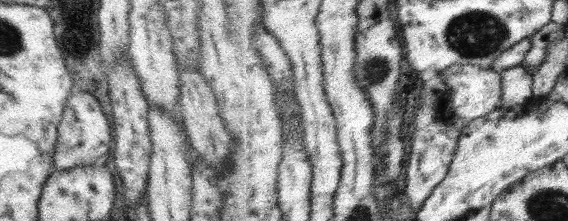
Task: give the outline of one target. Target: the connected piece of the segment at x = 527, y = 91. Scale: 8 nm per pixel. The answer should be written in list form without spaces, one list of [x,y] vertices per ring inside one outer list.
[[[522,65],[502,74],[502,102],[501,107],[515,108],[535,98],[535,75]]]

